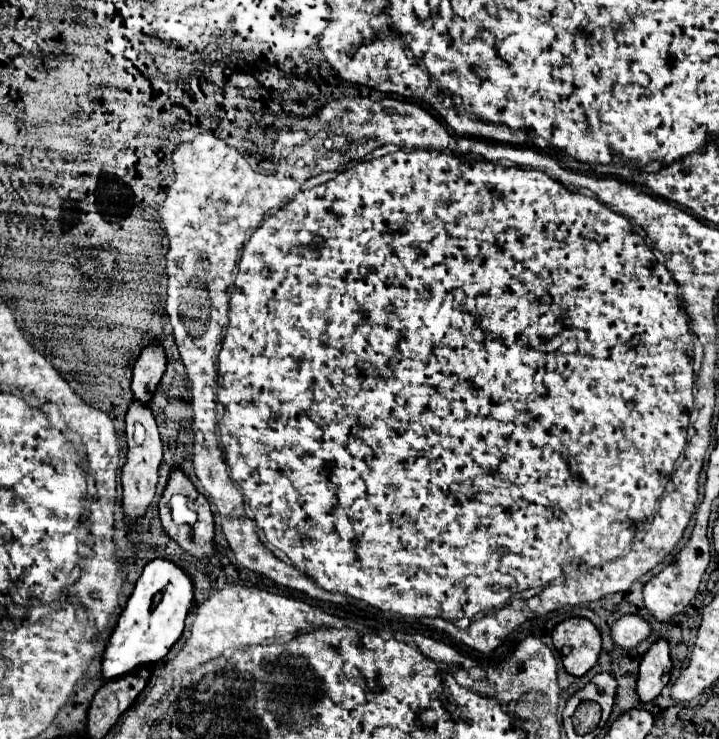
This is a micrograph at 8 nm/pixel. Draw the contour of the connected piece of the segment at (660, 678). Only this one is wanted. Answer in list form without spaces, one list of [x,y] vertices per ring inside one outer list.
[[[660,639],[650,647],[650,651],[644,655],[640,663],[640,673],[636,683],[636,695],[640,703],[650,703],[660,695],[660,691],[670,679],[670,669],[672,661],[668,653],[668,643]]]

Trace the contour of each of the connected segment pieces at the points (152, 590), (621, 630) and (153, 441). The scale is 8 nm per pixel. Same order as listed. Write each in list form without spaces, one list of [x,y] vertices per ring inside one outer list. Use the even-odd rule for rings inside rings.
[[[168,559],[150,561],[138,577],[134,591],[124,605],[114,631],[108,637],[106,649],[102,653],[102,679],[112,681],[164,659],[164,655],[184,631],[184,621],[192,607],[192,601],[192,579],[180,567]]]
[[[624,615],[610,627],[610,637],[618,649],[634,649],[650,635],[650,625],[640,615]]]
[[[132,401],[128,415],[126,415],[126,437],[128,437],[128,461],[122,467],[122,489],[124,489],[122,509],[124,509],[124,515],[126,515],[128,521],[138,521],[146,515],[146,511],[148,511],[152,499],[154,499],[156,483],[158,483],[158,469],[160,469],[160,463],[162,463],[162,441],[160,441],[158,427],[156,427],[156,421],[154,421],[150,407],[146,407],[138,401]],[[136,423],[140,423],[146,429],[144,443],[134,441]]]

